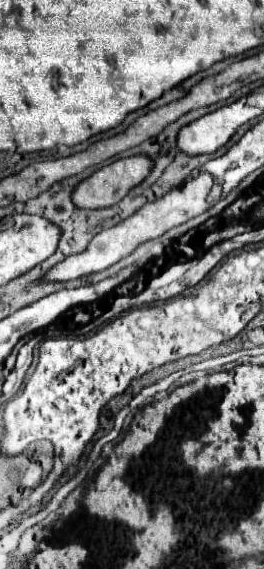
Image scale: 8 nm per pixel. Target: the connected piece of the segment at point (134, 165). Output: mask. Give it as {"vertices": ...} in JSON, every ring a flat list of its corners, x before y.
{"vertices":[[134,155,114,161,84,179,72,193,74,205,82,209,102,209,118,203,132,187,140,185,152,171,148,155]]}

